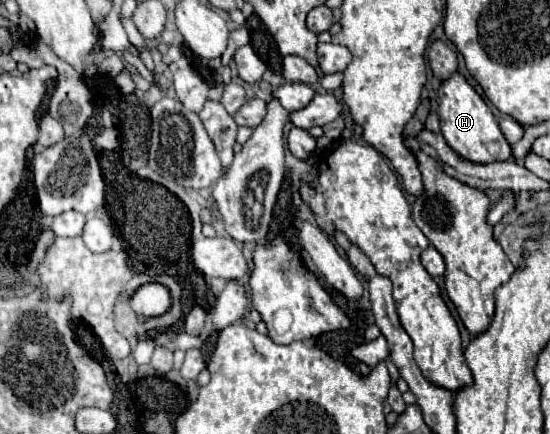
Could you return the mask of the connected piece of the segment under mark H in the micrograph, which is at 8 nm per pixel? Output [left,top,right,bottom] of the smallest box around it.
[437,73,511,163]

